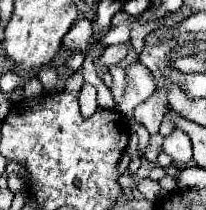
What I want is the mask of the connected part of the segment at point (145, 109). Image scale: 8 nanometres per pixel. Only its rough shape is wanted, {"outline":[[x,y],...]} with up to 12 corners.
{"outline":[[167,91],[153,97],[133,109],[133,117],[151,135],[159,133]]}

